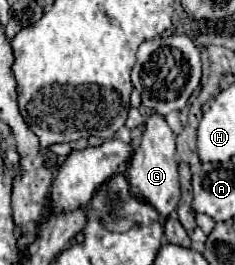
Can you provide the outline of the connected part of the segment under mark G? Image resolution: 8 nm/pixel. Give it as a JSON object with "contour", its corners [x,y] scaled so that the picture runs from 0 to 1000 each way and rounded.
{"contour":[[[643,434],[617,464],[609,532],[583,555],[557,630],[540,645],[540,683],[557,698],[557,721],[583,751],[651,774],[651,789],[677,804],[677,819],[702,834],[719,804],[753,789],[762,766],[762,653],[753,653],[753,585],[745,585],[745,509],[702,464],[685,434]]]}

